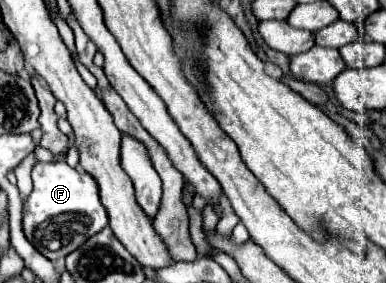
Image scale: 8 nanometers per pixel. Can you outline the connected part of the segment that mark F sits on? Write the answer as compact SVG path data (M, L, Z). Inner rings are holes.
M50 162L36 164L31 178L34 190L24 204L22 228L28 242L48 260L66 258L108 224L106 210L98 198L98 186L86 172L70 168L66 162Z

